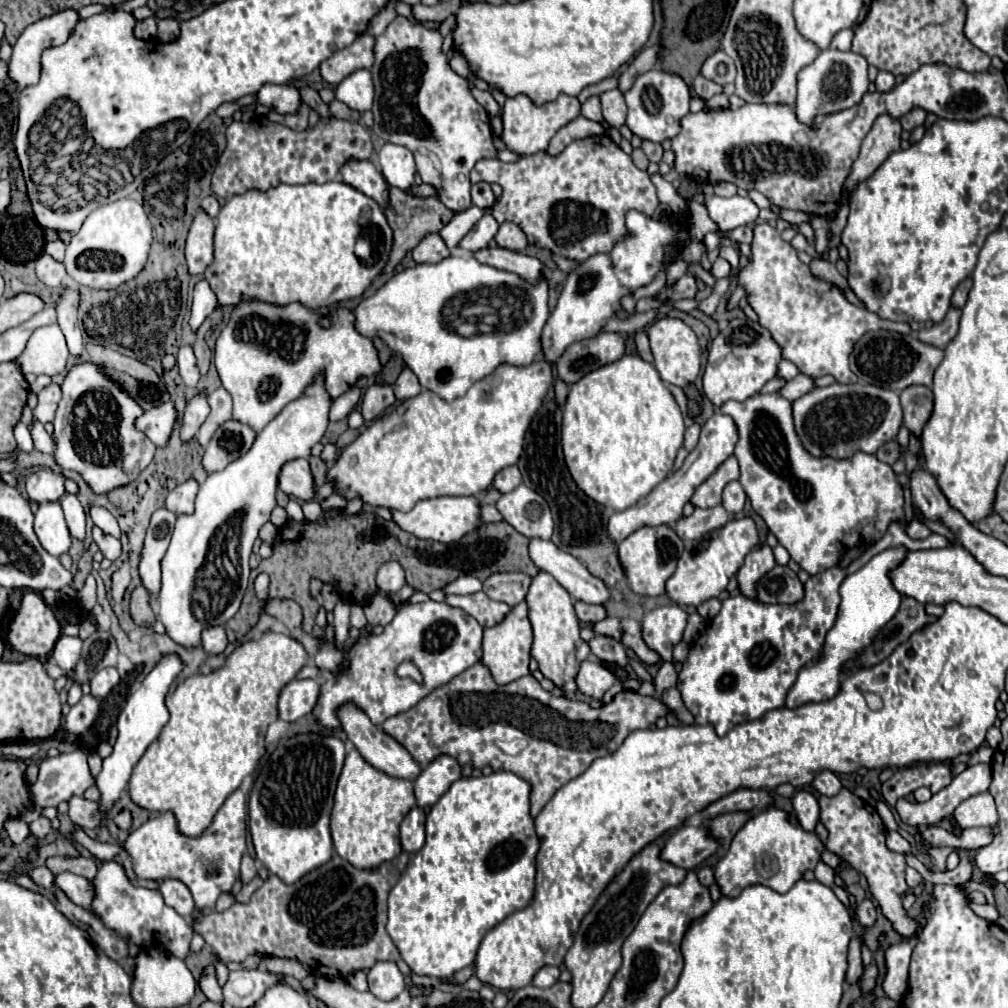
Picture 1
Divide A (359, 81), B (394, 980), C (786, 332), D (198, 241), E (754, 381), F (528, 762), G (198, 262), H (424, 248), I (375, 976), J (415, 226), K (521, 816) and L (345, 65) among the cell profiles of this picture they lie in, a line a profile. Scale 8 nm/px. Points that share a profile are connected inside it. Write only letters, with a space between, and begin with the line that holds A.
A
B I
C
D G
E
F
H
J
K
L

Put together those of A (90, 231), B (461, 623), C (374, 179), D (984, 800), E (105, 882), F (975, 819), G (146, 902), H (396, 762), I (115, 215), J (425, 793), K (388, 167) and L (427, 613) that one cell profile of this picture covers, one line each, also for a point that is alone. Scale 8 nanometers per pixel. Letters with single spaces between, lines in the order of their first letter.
A I
B L
C
D F
E G
H
J
K

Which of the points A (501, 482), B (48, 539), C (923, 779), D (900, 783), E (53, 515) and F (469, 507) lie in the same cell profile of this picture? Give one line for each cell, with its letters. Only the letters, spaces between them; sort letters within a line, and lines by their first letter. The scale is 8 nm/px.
A
B E
C D
F

